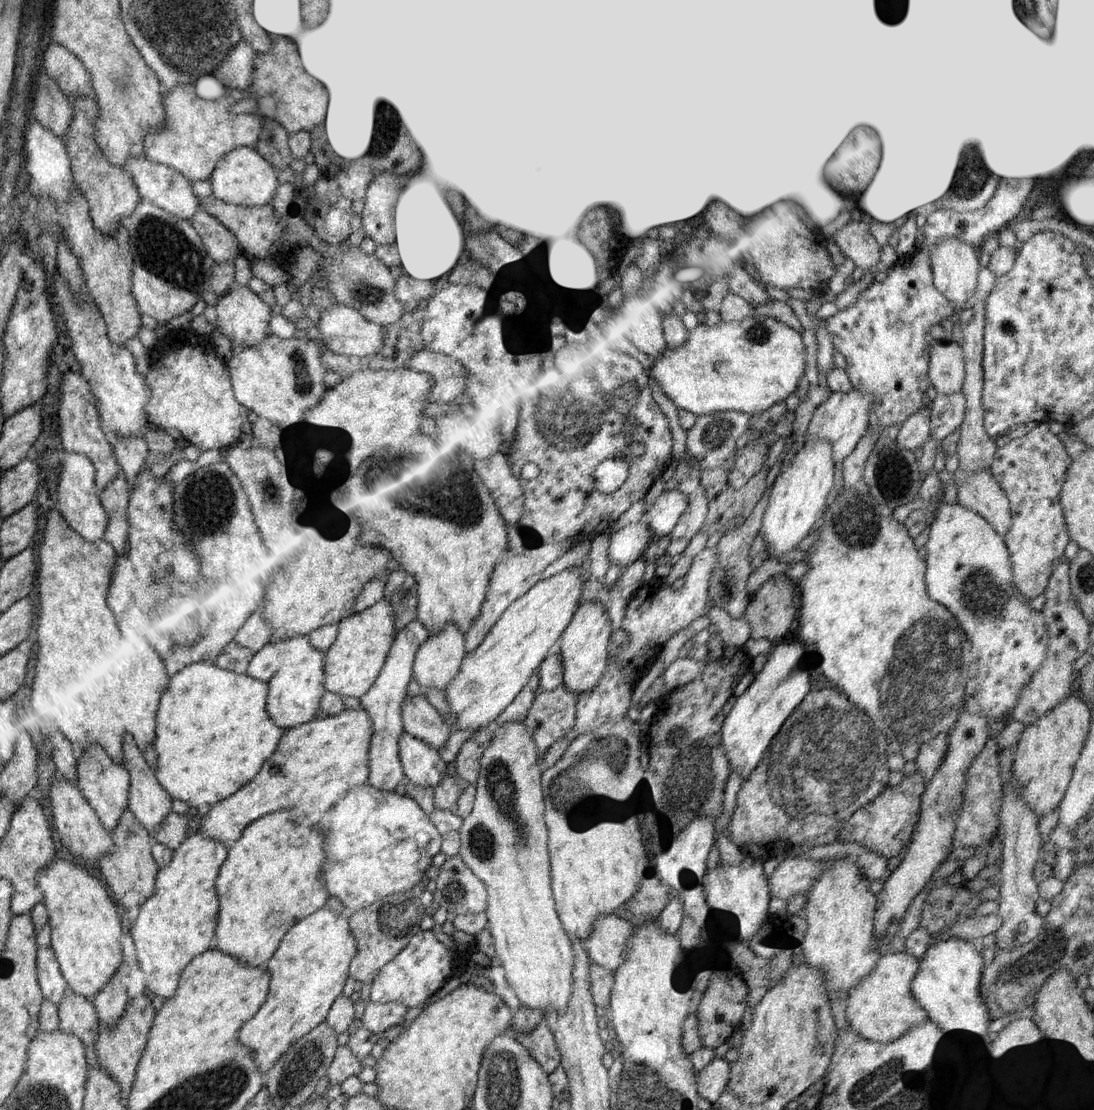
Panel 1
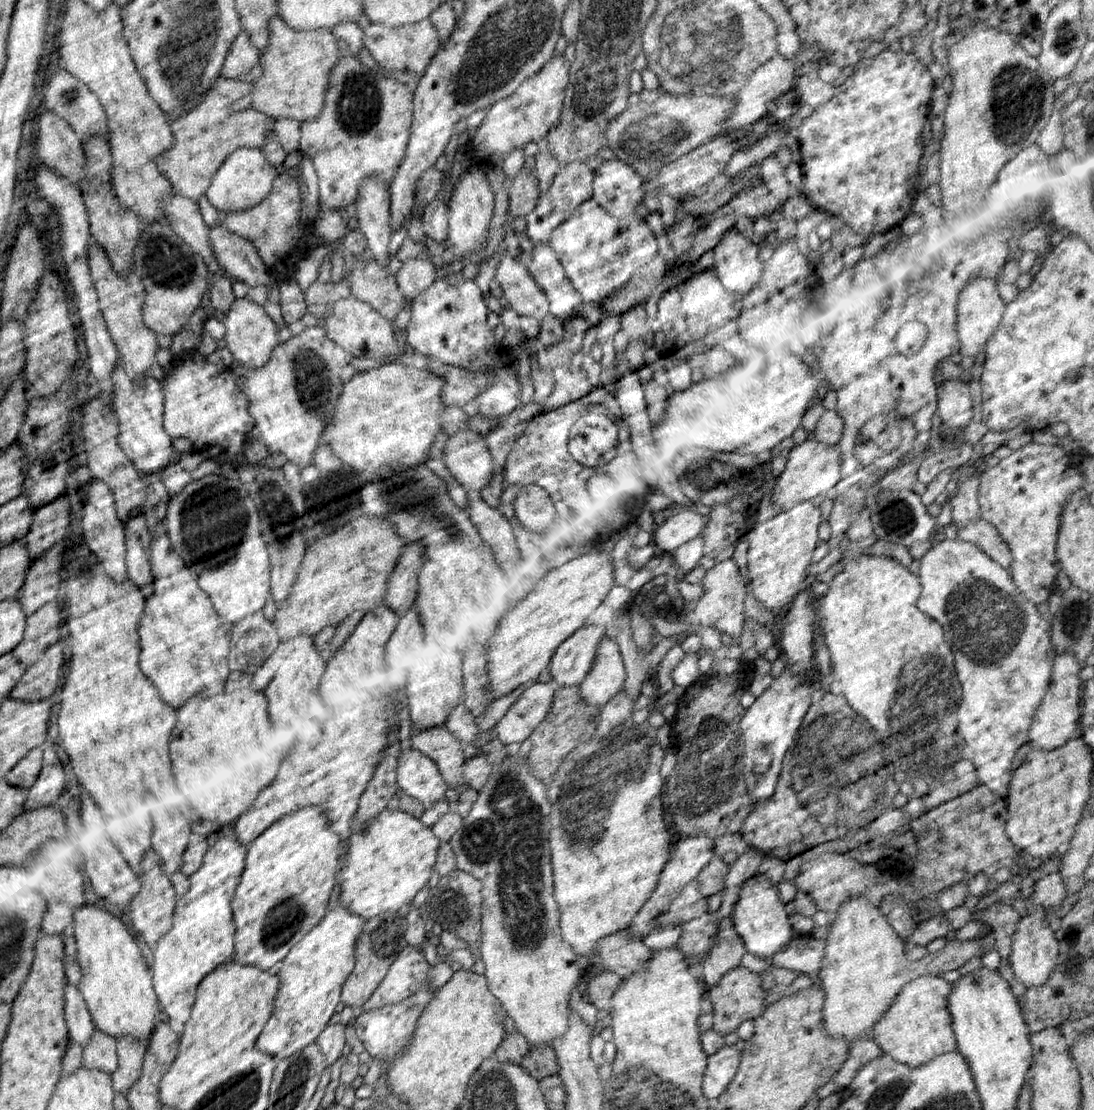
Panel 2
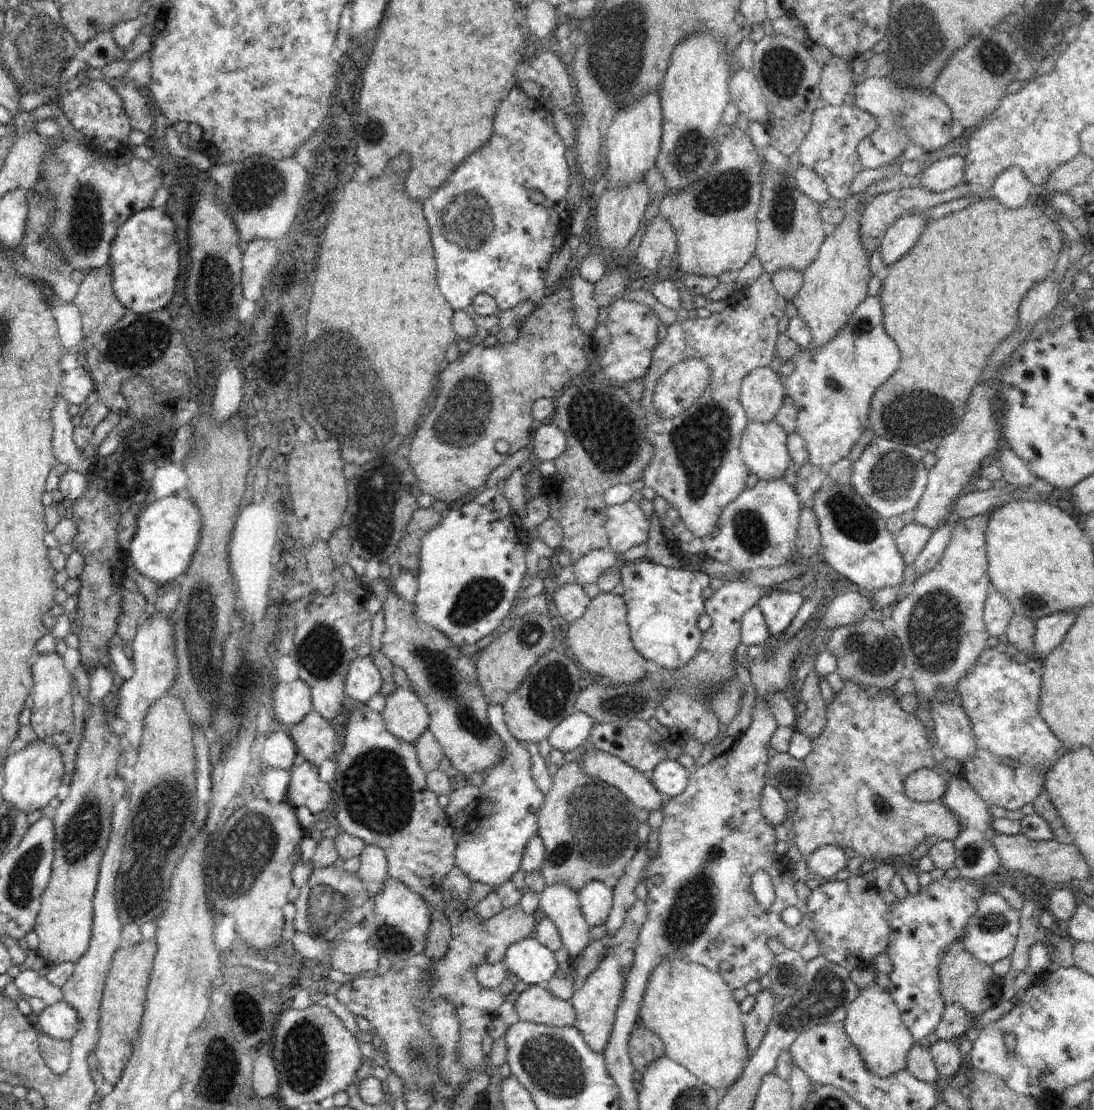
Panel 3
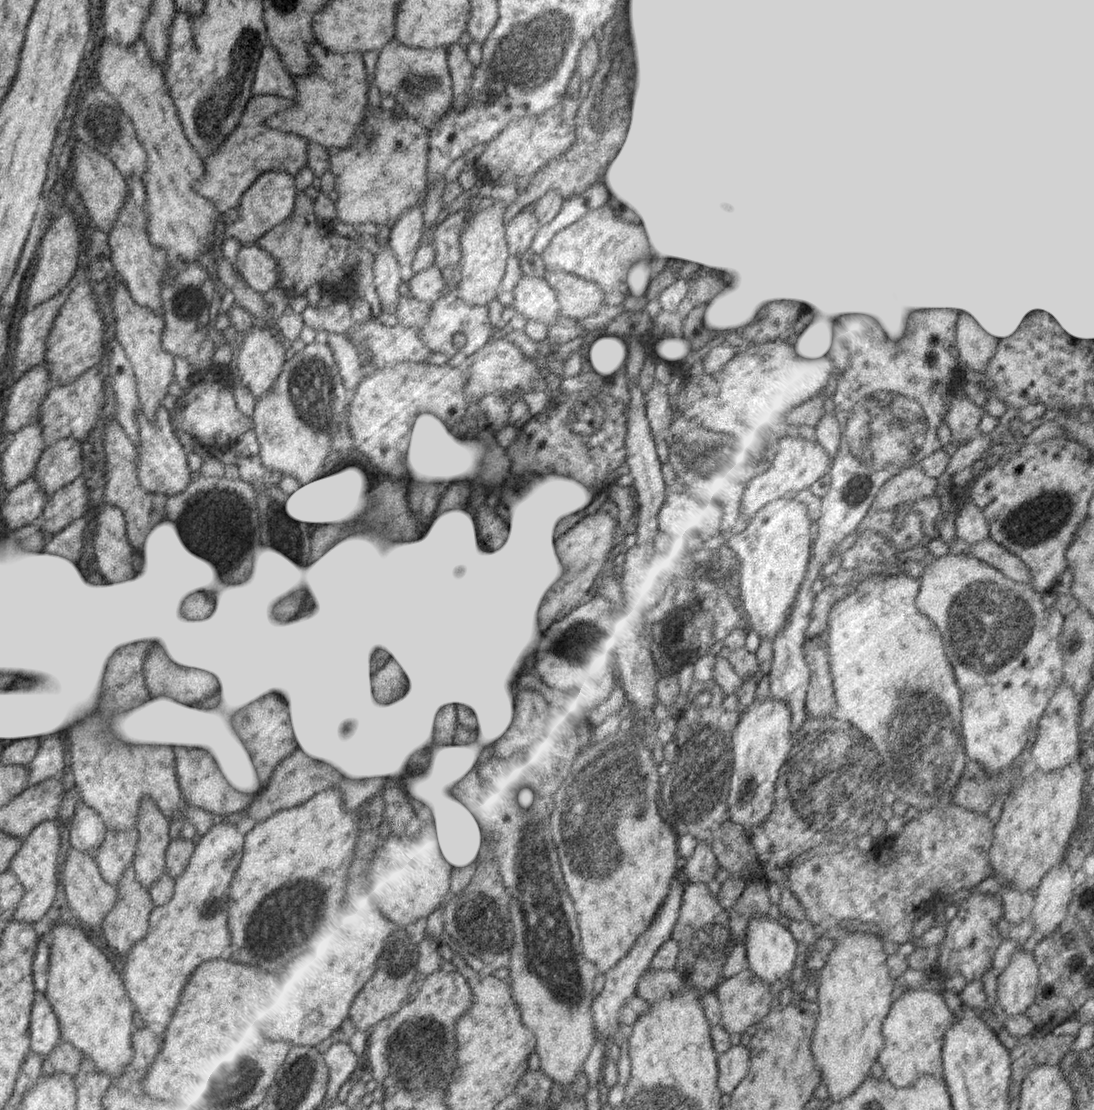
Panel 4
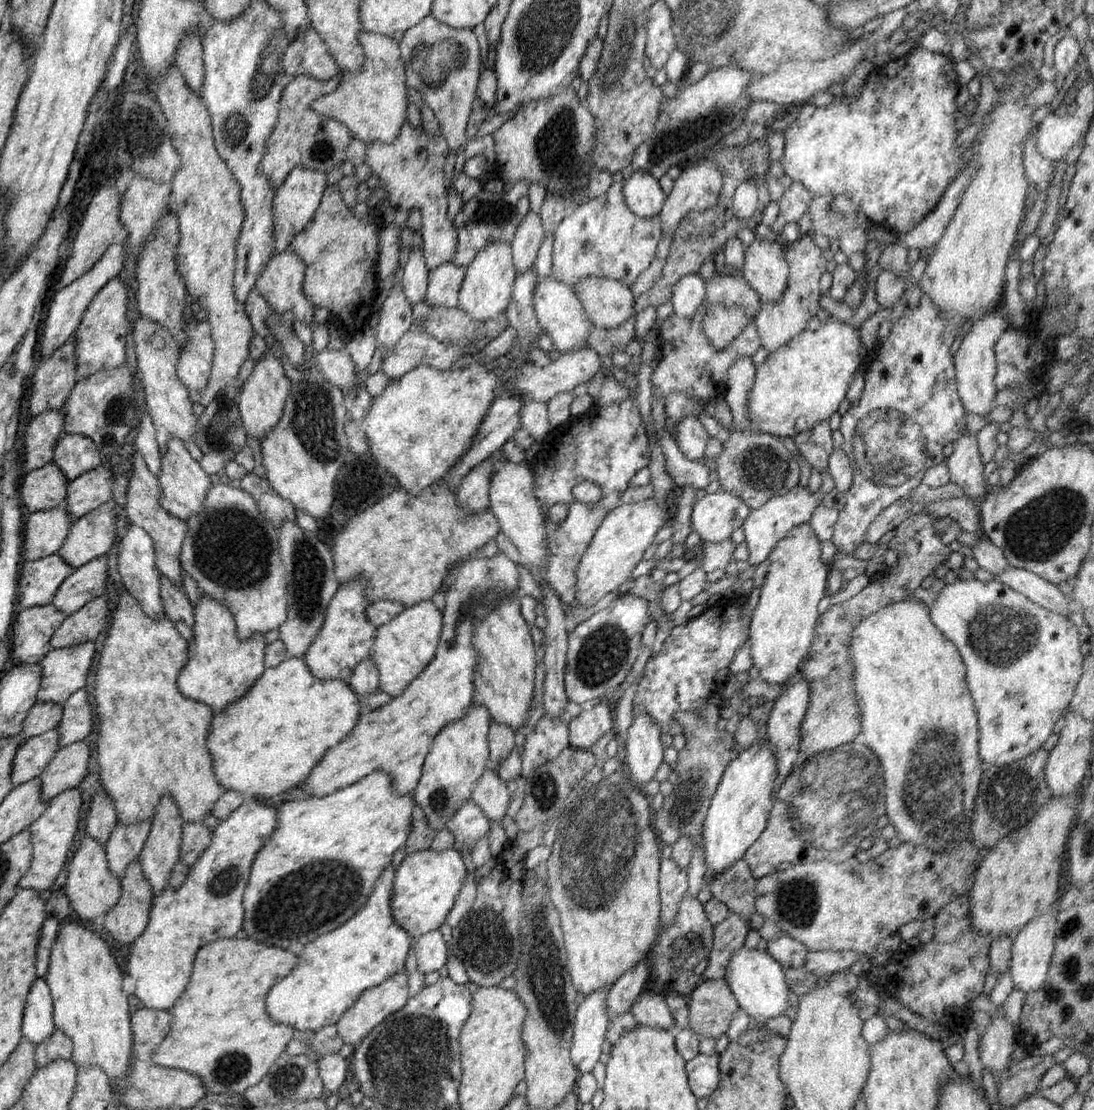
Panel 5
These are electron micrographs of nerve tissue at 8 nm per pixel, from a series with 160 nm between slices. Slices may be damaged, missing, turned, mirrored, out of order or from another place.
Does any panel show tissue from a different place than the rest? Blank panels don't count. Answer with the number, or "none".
3

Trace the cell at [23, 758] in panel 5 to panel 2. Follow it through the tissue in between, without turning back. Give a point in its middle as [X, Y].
[3, 802]

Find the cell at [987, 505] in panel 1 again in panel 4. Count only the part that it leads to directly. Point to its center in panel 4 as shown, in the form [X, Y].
[988, 551]

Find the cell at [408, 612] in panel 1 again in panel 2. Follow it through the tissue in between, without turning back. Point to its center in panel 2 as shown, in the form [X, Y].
[401, 588]

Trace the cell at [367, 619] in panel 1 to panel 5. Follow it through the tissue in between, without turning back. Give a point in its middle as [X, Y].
[402, 650]

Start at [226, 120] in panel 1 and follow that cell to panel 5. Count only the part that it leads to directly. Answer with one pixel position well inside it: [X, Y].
[299, 139]

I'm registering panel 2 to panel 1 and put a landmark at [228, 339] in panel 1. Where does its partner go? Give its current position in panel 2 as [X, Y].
[224, 339]

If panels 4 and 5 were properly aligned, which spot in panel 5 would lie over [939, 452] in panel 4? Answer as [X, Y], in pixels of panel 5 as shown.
[939, 471]

